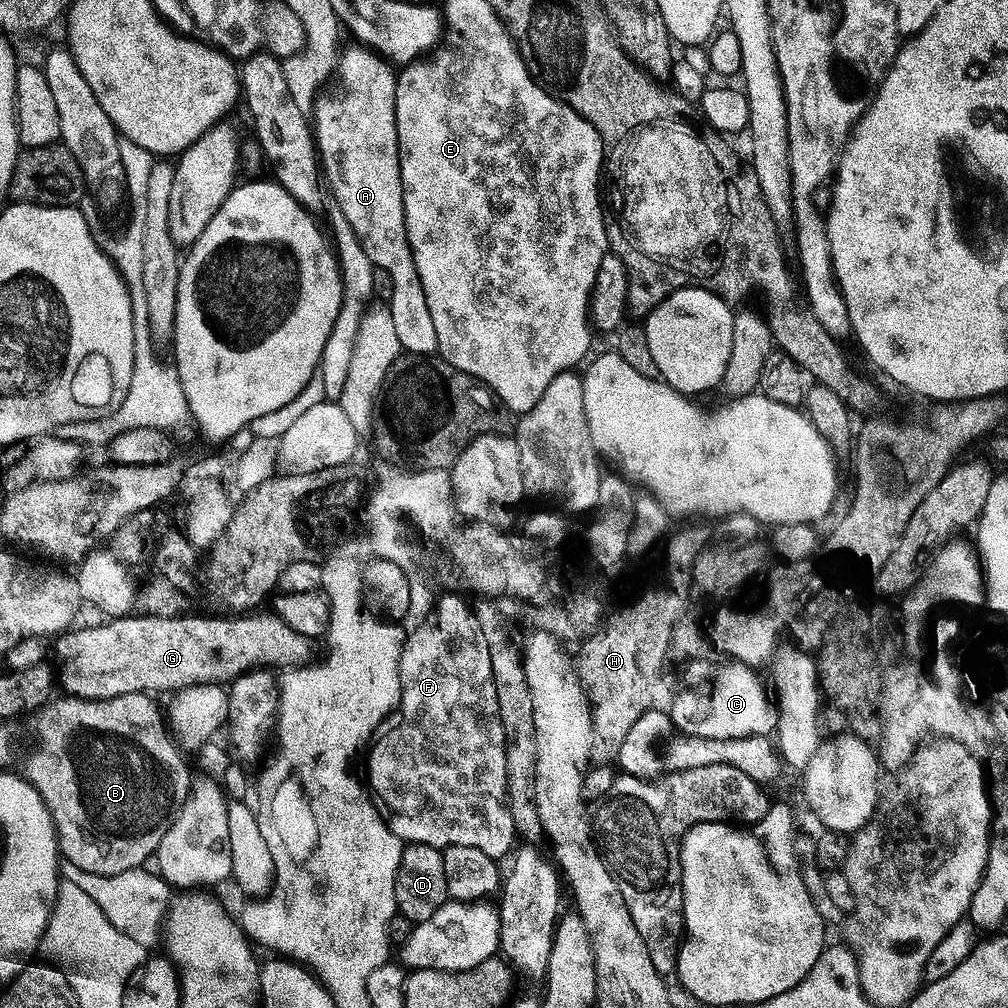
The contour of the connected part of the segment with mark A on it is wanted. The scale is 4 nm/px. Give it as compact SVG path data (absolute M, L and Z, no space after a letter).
M355 46L343 53L340 57L340 67L338 73L338 81L348 93L344 96L344 104L323 104L317 103L314 111L314 137L318 149L318 159L326 177L327 187L336 195L336 204L340 207L343 223L349 224L354 230L360 247L366 250L366 254L371 258L373 264L381 273L384 272L392 279L392 302L390 309L395 323L395 332L398 333L398 339L401 343L403 351L409 356L434 356L438 352L438 330L434 330L434 318L430 314L430 305L426 303L426 290L422 290L422 278L418 278L418 266L414 262L414 254L412 247L408 241L408 231L406 230L406 210L404 209L404 187L402 186L402 170L400 169L400 143L398 142L398 122L396 121L396 82L397 73L394 71L393 65L389 61L381 58L377 53L363 47Z

